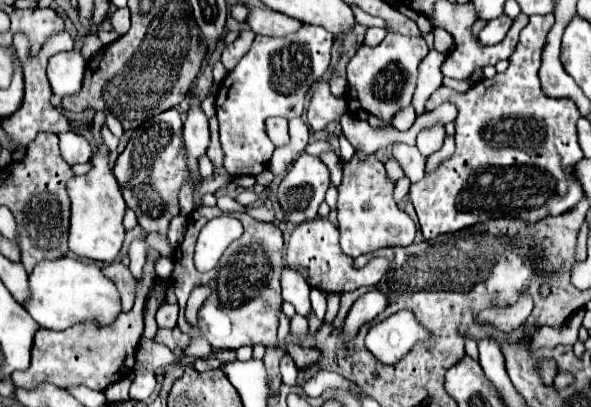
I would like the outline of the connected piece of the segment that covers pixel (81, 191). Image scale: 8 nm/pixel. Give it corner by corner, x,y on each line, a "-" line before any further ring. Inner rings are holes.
98,111
96,119
94,119
94,137
100,141
100,145
92,157
94,169
82,177
72,177
68,181
68,195
72,199
68,247
76,257
112,263
118,257
122,241
124,241
122,217
126,211
126,203
124,203
120,187
112,175
112,169
108,167
108,149
100,137
100,127
104,121
106,121
106,115
102,115
102,111

